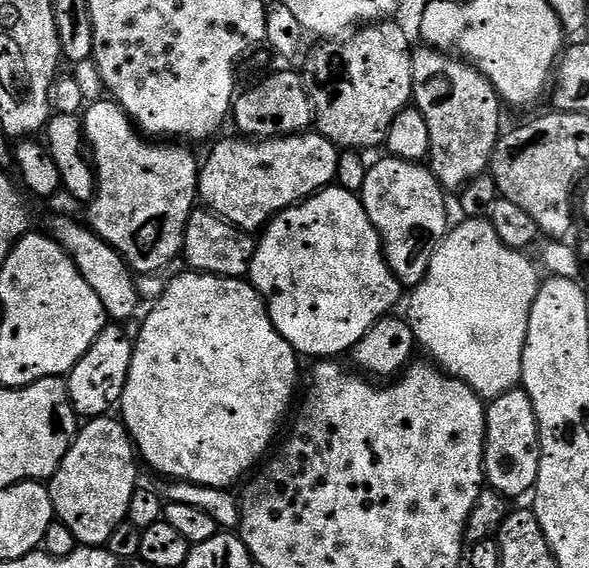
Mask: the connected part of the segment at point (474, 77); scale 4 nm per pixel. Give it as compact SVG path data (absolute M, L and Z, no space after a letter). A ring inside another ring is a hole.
M427 45L412 52L412 103L415 110L426 117L426 129L430 129L430 149L427 162L432 176L438 180L445 192L456 193L466 186L474 177L485 174L492 162L492 154L502 134L500 127L500 94L487 77L481 75L471 63L465 63L443 51Z

